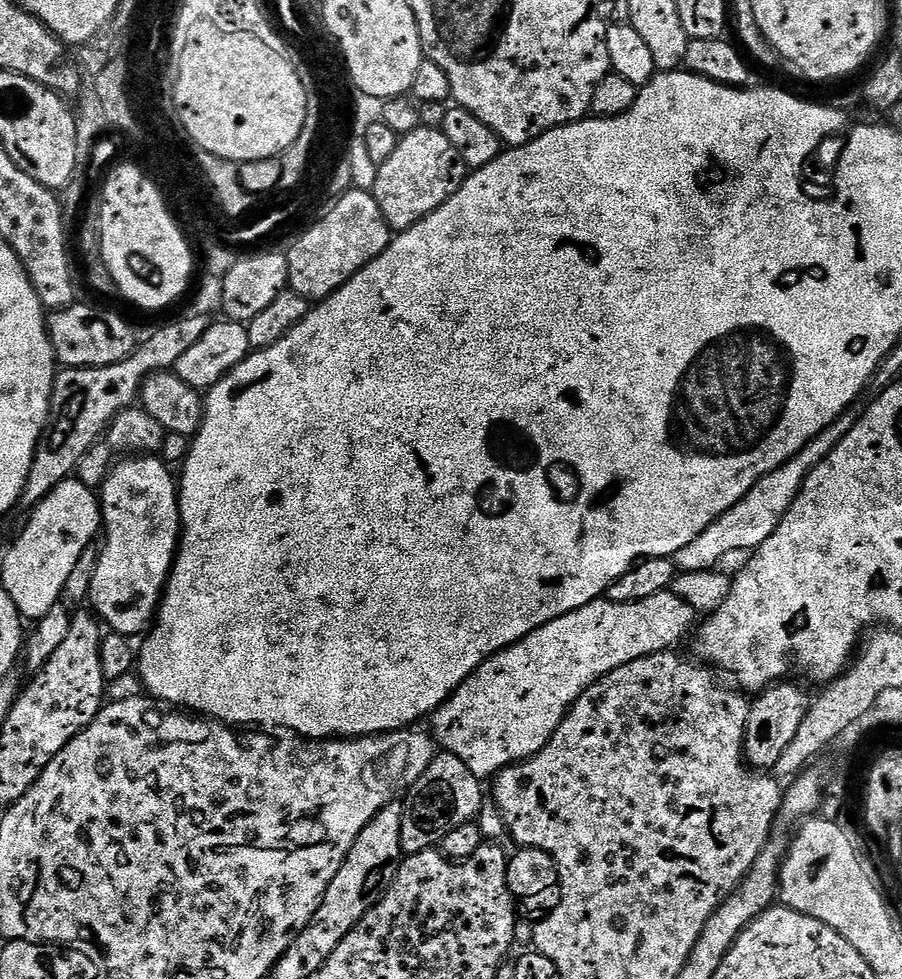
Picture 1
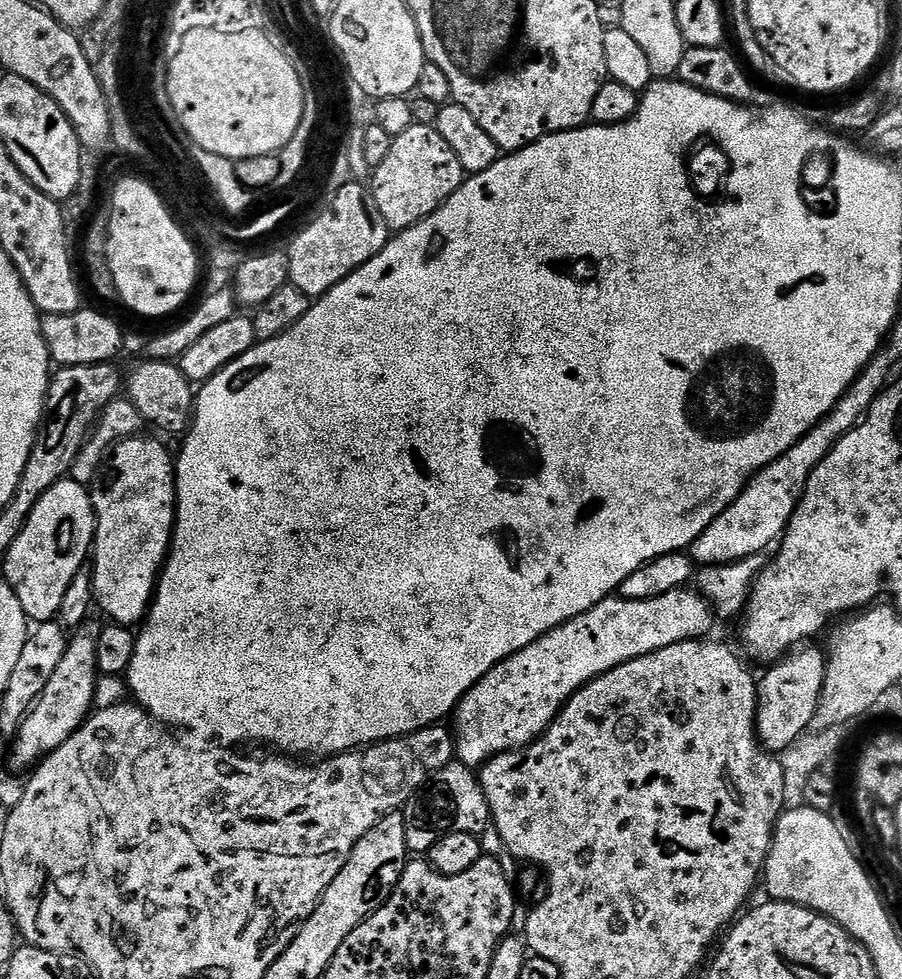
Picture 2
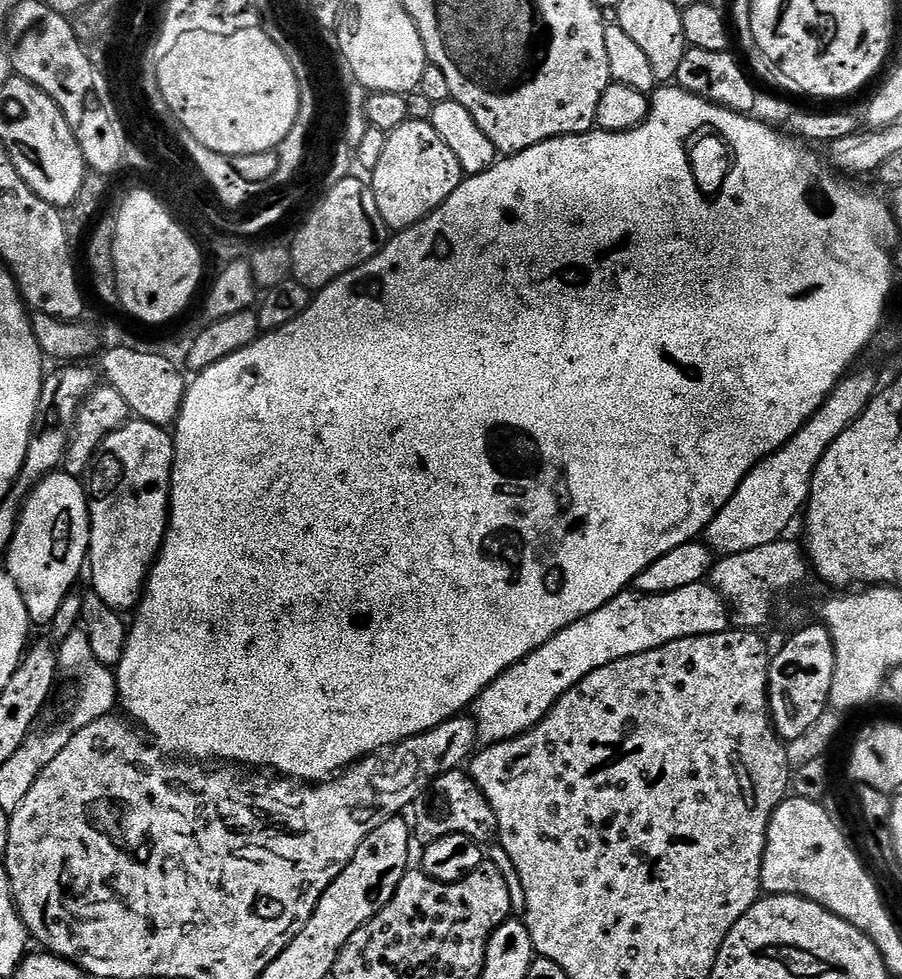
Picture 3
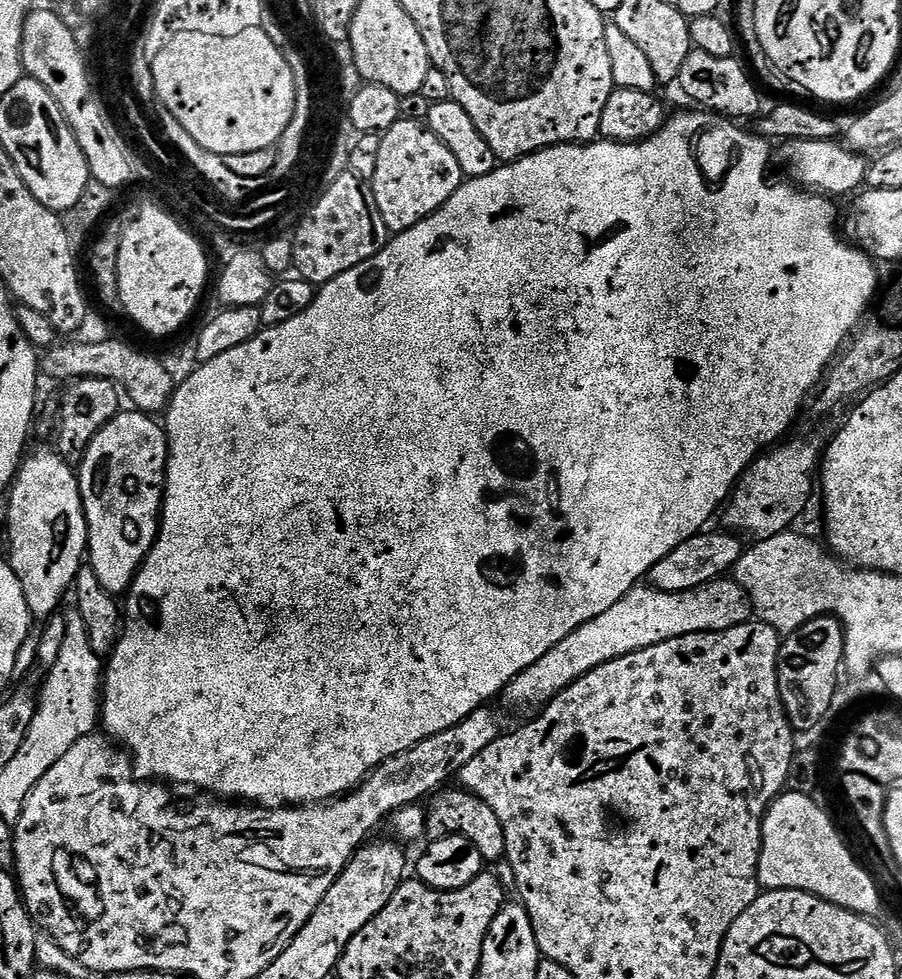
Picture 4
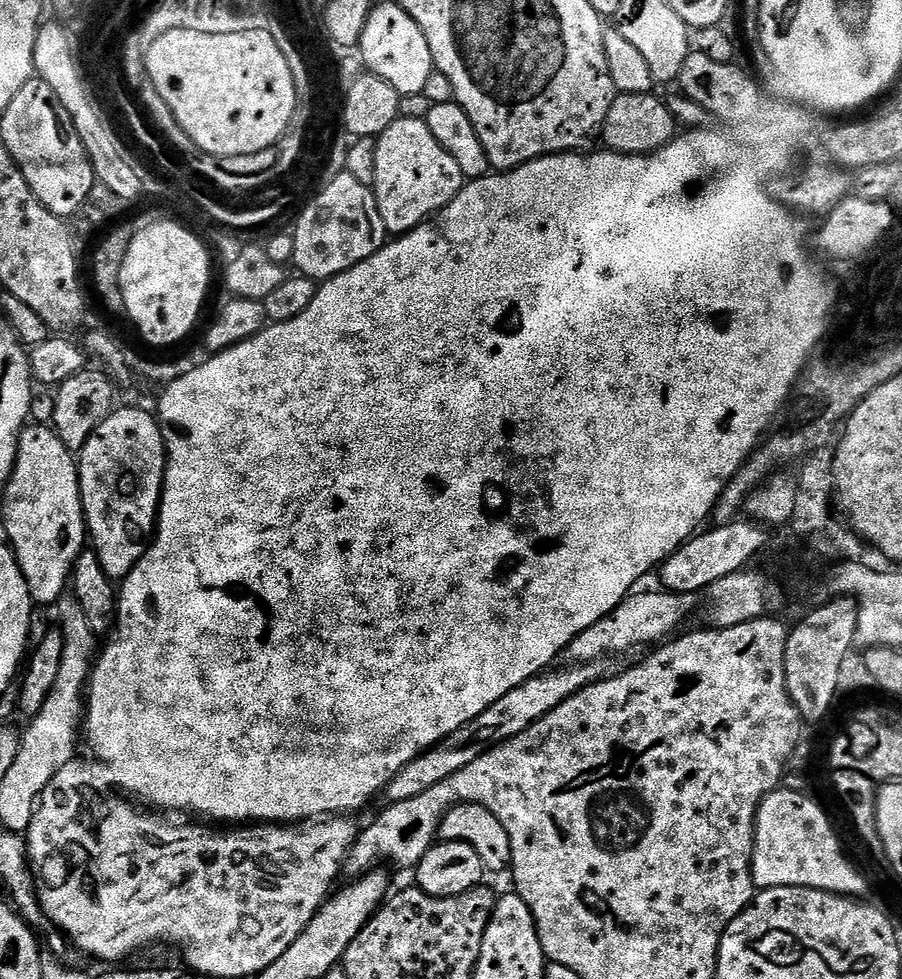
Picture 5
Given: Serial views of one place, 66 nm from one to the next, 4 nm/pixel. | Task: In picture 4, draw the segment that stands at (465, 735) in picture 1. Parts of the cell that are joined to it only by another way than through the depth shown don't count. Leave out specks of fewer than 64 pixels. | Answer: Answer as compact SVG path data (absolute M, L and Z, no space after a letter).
M732 578L712 580L685 592L660 592L651 586L631 588L618 602L614 602L614 606L610 606L610 610L598 614L598 618L590 618L590 622L578 626L574 634L566 634L566 638L562 638L550 654L542 654L534 666L522 670L518 678L504 687L502 700L516 708L539 709L563 688L568 688L590 670L614 658L634 654L638 650L646 650L646 646L658 646L658 642L682 638L686 634L730 630L739 624L749 623L753 616L748 595Z

